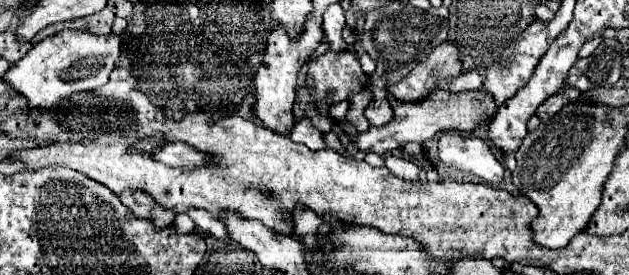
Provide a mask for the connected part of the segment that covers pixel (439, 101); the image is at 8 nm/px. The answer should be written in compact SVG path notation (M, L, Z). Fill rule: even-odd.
M434 91L426 103L394 103L390 95L390 105L394 107L394 119L386 123L384 127L370 127L366 133L356 137L358 149L372 151L372 153L386 153L392 151L404 143L424 143L432 139L438 133L454 131L470 135L474 133L482 123L492 119L498 111L498 105L494 103L494 97L488 95L488 91L464 91L464 93L450 93L450 91Z

